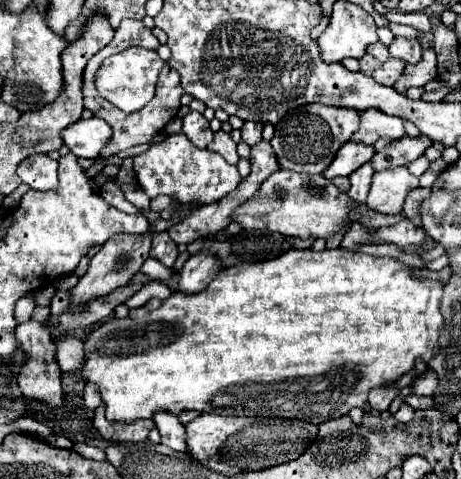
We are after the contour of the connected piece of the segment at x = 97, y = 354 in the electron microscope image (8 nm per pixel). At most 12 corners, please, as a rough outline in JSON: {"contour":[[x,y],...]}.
{"contour":[[347,248],[111,318],[109,420],[311,424],[425,364],[441,280]]}

